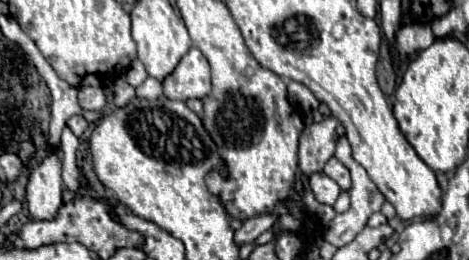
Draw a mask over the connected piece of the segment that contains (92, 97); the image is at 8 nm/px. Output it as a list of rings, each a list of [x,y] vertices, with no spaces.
[[[80,87],[78,101],[86,111],[102,111],[106,107],[106,95],[102,87]]]

